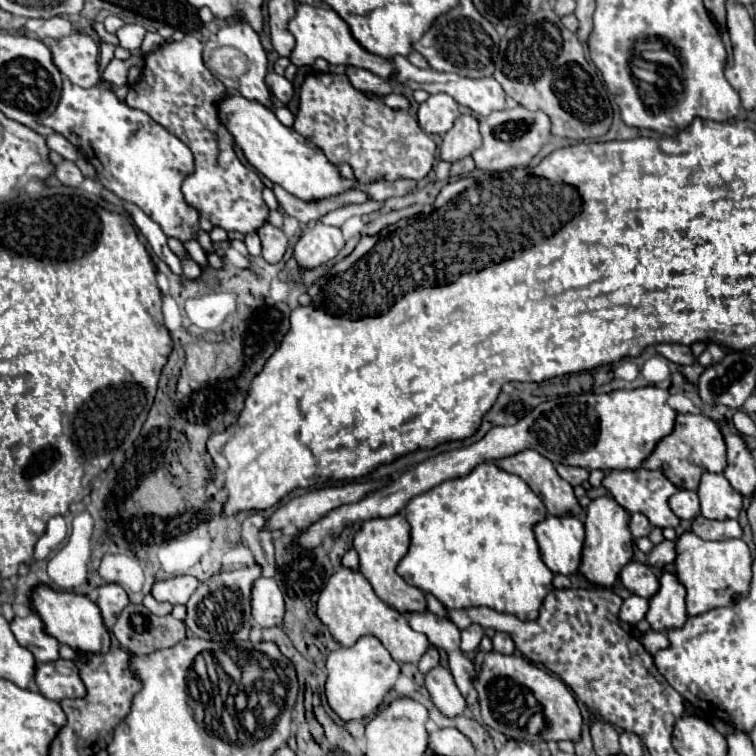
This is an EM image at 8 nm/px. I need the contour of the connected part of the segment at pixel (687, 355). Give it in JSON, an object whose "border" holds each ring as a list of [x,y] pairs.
{"border":[[[660,343],[660,345],[656,345],[656,351],[658,351],[662,357],[666,357],[668,361],[676,363],[676,365],[692,365],[692,363],[694,363],[692,351],[690,351],[690,347],[686,347],[686,345]]]}

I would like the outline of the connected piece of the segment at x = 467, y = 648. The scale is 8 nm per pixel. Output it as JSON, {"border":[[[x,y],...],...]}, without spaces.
{"border":[[[472,623],[468,629],[464,629],[464,631],[462,631],[462,645],[460,645],[462,651],[464,651],[464,653],[476,651],[476,649],[480,647],[482,635],[484,635],[484,629],[482,629],[480,625],[476,625],[476,623]]]}

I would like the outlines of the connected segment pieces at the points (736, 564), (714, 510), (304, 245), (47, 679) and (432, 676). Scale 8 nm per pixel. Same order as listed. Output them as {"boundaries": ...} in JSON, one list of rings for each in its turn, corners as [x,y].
{"boundaries":[[[[684,533],[676,541],[676,575],[686,587],[688,615],[700,615],[714,607],[730,607],[738,597],[746,597],[752,581],[752,554],[742,539],[704,541],[694,533]]],[[[704,473],[698,487],[700,513],[706,519],[736,519],[742,509],[742,497],[728,485],[728,479],[720,473]]],[[[316,223],[300,235],[298,243],[294,245],[294,259],[302,269],[306,267],[310,271],[334,259],[342,247],[344,237],[338,227]]],[[[56,659],[52,663],[38,663],[34,681],[38,685],[38,691],[52,701],[62,701],[66,697],[74,699],[74,697],[86,695],[84,683],[78,675],[74,661]]],[[[436,665],[426,673],[426,689],[434,701],[434,705],[446,715],[456,717],[462,715],[466,709],[466,701],[456,689],[456,683],[450,671],[444,665]]]]}

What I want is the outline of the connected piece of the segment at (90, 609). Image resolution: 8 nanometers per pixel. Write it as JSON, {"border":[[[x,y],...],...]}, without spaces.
{"border":[[[38,585],[34,587],[32,595],[32,609],[36,609],[38,617],[44,619],[44,631],[58,639],[60,643],[78,649],[82,653],[100,653],[102,649],[102,639],[108,633],[102,617],[100,617],[100,609],[94,601],[90,601],[86,595],[78,595],[78,593],[70,593],[70,591],[56,591],[48,585]]]}

